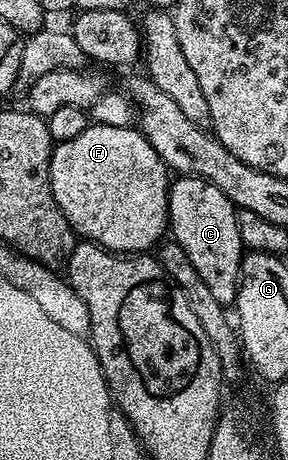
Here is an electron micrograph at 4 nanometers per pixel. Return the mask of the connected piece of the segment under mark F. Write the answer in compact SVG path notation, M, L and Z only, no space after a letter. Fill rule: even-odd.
M92 123L78 137L55 144L50 157L50 189L58 209L81 240L96 243L113 253L148 253L165 238L168 225L170 171L135 126L115 127Z

